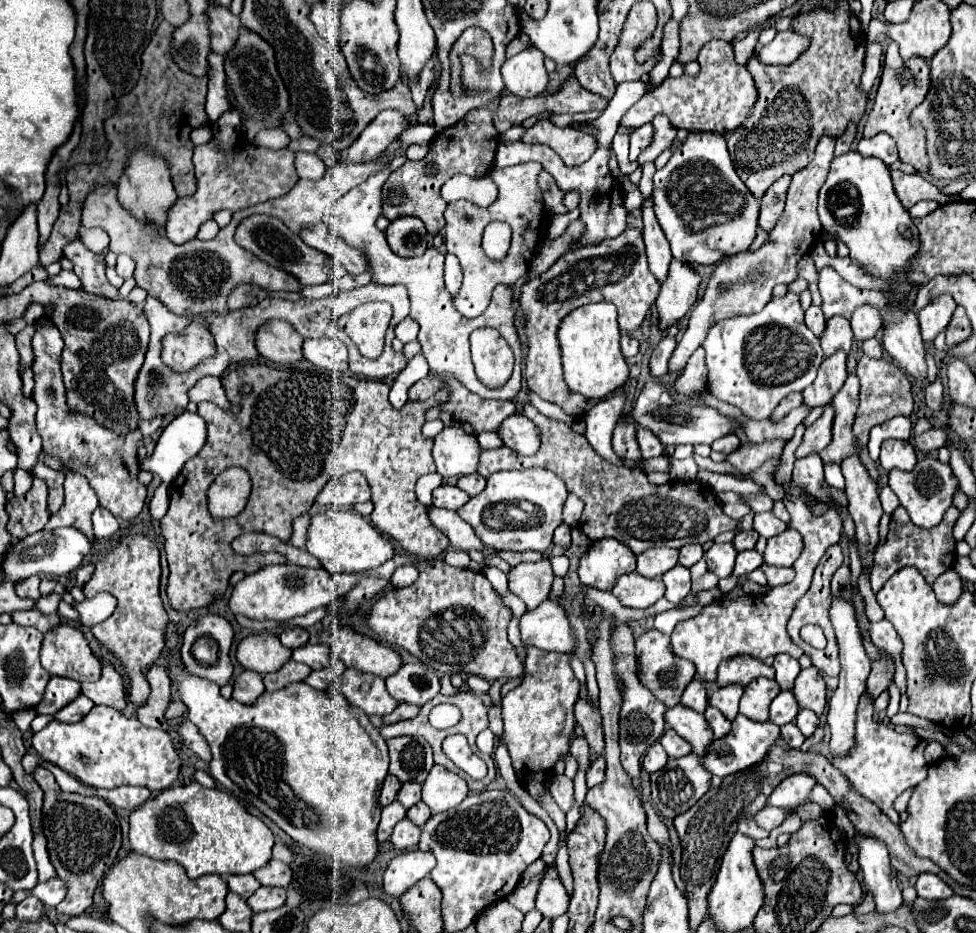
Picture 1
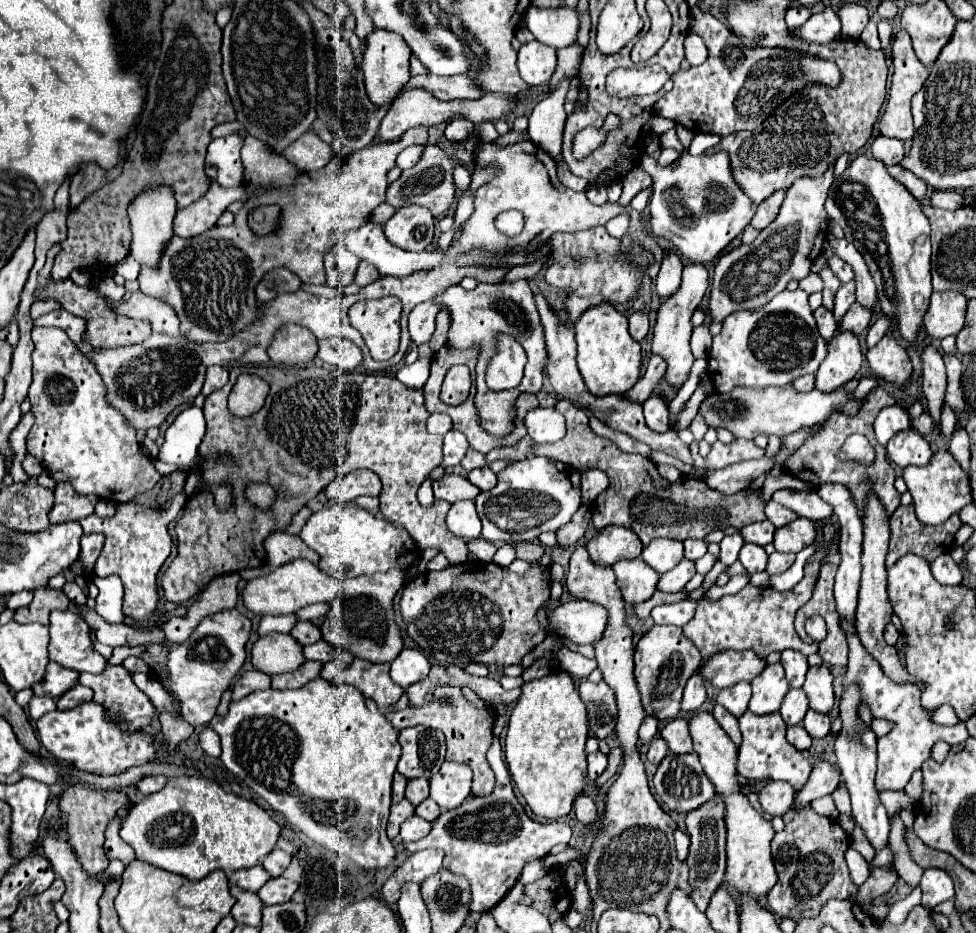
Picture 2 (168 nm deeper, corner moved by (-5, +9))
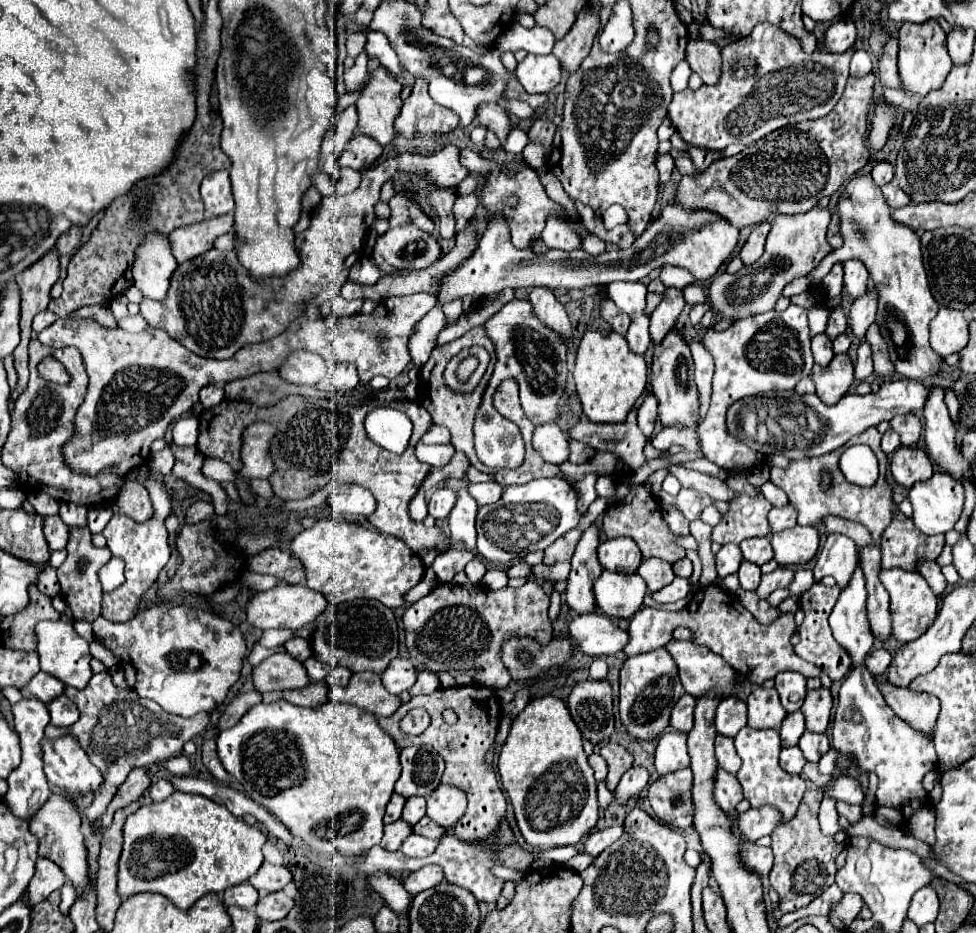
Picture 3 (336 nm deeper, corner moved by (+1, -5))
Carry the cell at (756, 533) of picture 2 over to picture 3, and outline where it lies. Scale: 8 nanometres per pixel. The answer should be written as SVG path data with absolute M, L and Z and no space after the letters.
M769 536L745 540L743 544L739 544L739 548L743 552L743 558L747 562L757 564L757 566L761 566L761 564L765 564L767 560L773 558L773 548L771 548L771 538Z

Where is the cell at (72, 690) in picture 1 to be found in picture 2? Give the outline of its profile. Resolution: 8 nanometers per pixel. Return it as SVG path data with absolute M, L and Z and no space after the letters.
M49 662L47 668L45 668L43 682L37 682L33 686L33 692L37 696L53 696L53 698L59 698L71 686L77 684L77 678L79 678L79 674L75 670L69 670L69 668L63 668L61 664Z

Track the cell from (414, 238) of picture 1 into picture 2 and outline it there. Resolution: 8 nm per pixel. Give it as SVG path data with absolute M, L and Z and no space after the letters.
M403 206L383 226L383 232L391 244L413 252L431 246L433 230L433 216L425 206Z

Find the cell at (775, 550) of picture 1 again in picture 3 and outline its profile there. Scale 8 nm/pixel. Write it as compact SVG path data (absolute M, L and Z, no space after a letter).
M795 526L783 534L773 534L775 560L781 566L803 566L819 548L819 532L813 526Z

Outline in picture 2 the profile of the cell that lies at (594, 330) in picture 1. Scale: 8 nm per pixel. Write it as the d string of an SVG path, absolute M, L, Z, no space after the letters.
M599 304L581 314L575 324L577 338L577 366L579 372L595 396L625 394L639 380L641 372L641 346L627 330L627 318L617 312L611 304Z

